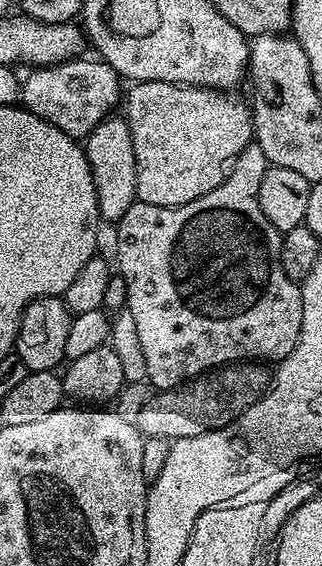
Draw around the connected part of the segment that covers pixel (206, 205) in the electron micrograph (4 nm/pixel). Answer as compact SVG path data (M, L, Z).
M256 142L249 144L239 154L239 158L233 163L233 168L229 172L228 178L219 186L215 186L215 190L211 190L207 194L203 194L203 198L195 198L195 202L187 202L178 208L168 208L167 206L151 206L147 202L138 200L136 204L131 206L131 210L127 210L127 214L123 214L123 218L119 218L115 222L117 228L117 264L115 260L116 271L127 282L127 310L131 314L131 318L135 318L135 330L139 330L139 338L143 342L143 350L147 358L147 380L148 383L154 384L154 389L164 390L166 388L179 388L187 380L201 375L203 372L212 372L214 368L222 367L226 364L236 364L238 362L280 362L286 360L291 354L291 350L295 350L295 346L299 343L300 326L303 323L303 298L301 297L300 283L291 278L287 278L287 270L283 270L283 262L281 261L281 241L283 233L279 231L274 224L267 218L267 214L263 214L263 206L259 206L259 186L263 186L263 178L265 171L270 168L267 154L263 154L263 146L259 146Z

